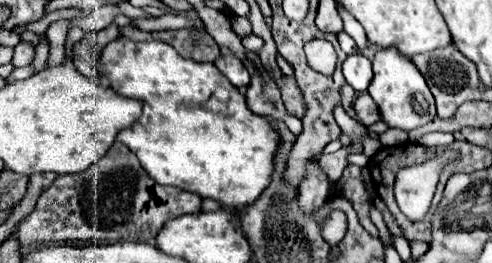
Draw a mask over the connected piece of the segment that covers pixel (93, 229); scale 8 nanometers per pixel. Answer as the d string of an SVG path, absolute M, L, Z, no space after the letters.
M115 142L109 152L103 156L103 160L95 162L95 166L77 172L77 174L65 174L57 176L53 184L43 190L43 194L37 200L35 210L17 224L17 238L25 246L33 246L37 242L67 242L67 240L137 240L145 242L149 238L155 238L157 232L163 228L165 222L179 218L183 214L199 212L201 198L197 194L179 190L175 186L161 186L157 184L147 172L141 168L135 154L121 142Z

